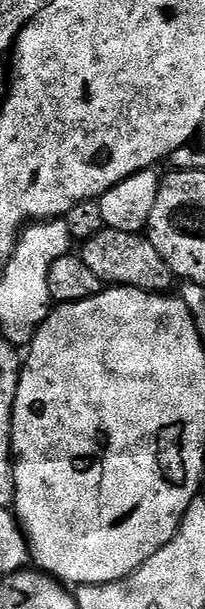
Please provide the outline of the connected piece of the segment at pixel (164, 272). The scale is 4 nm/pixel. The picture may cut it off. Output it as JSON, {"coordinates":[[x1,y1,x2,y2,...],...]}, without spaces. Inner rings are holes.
{"coordinates":[[103,230,95,237,84,240,80,244,79,254,83,261,97,276,102,284,114,287,134,287,144,291,169,293,174,290,175,276,173,270,159,257,155,245,144,234,132,235,118,231]]}

